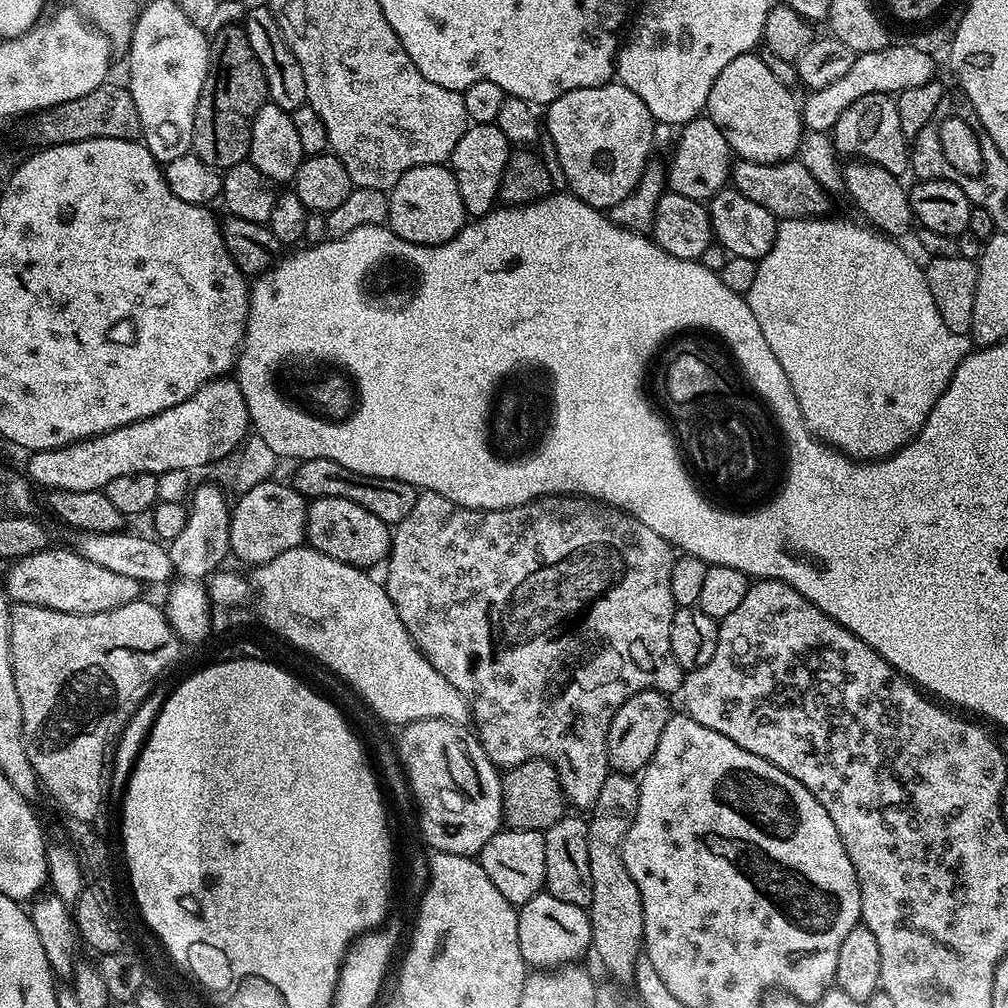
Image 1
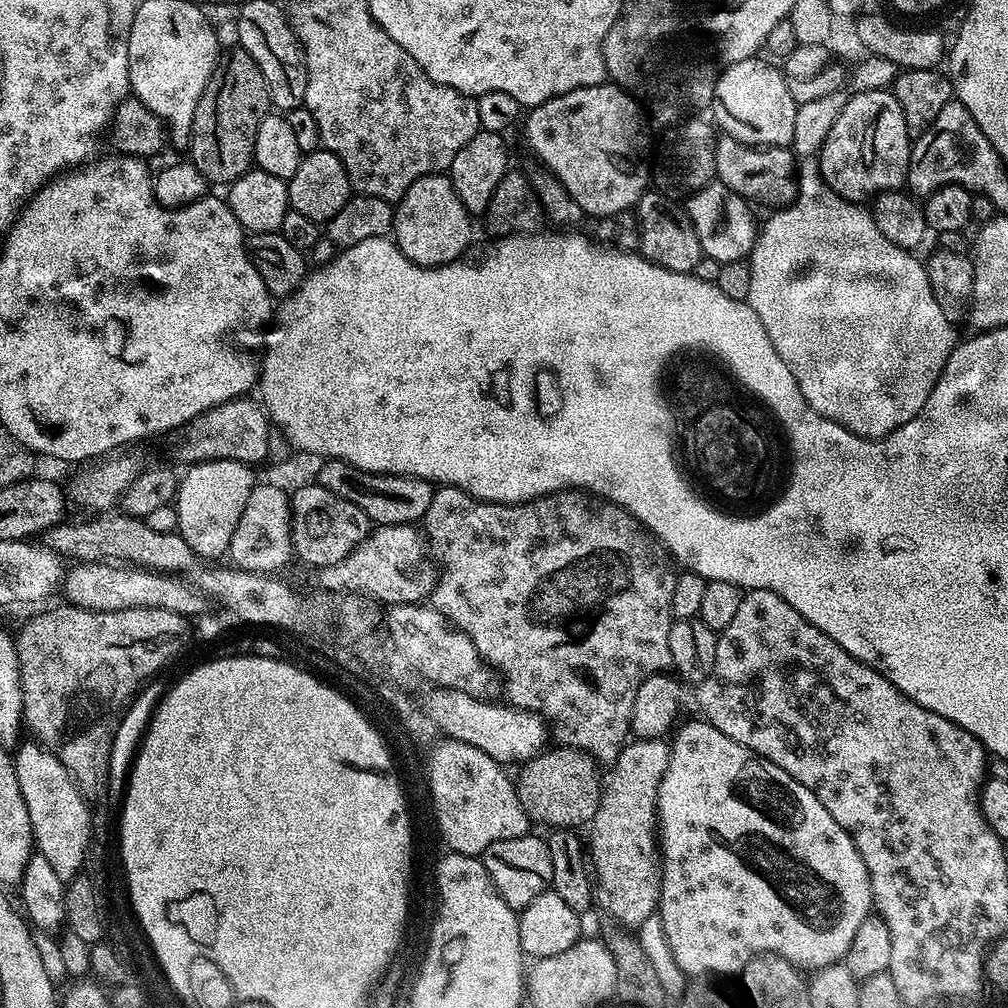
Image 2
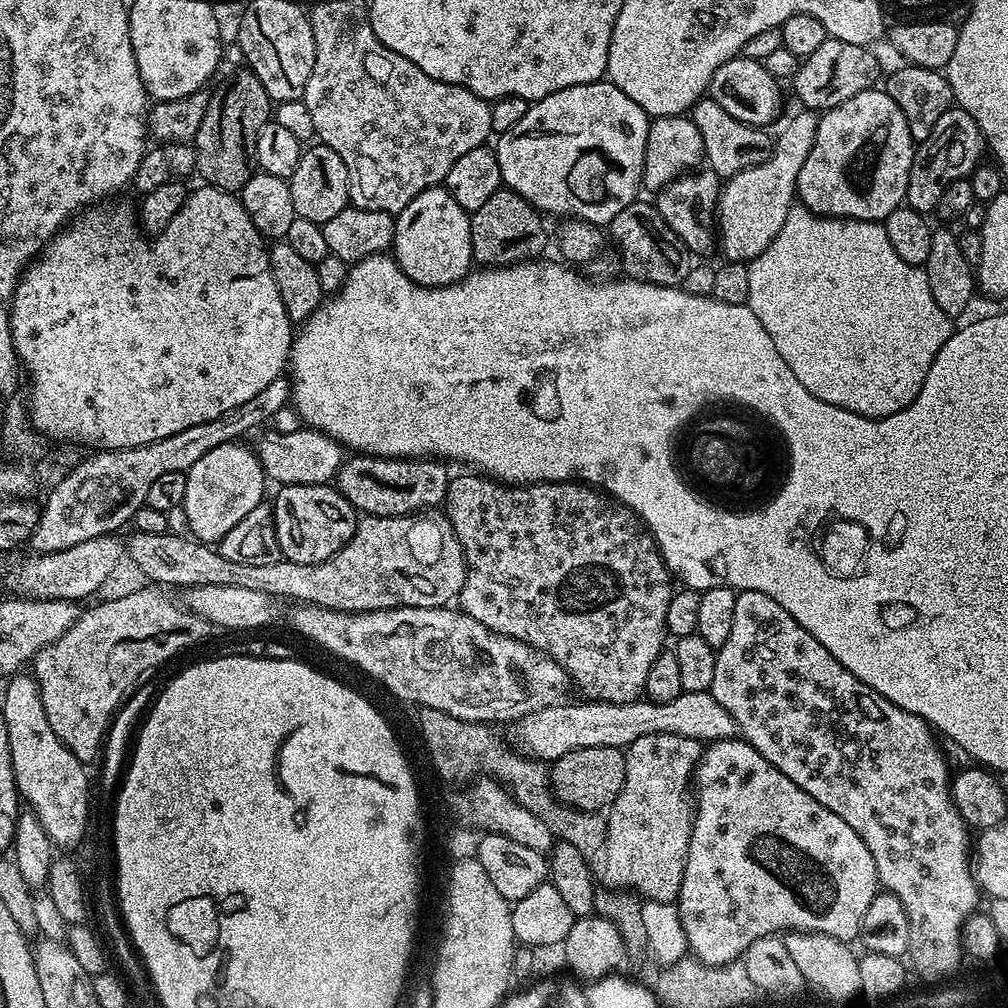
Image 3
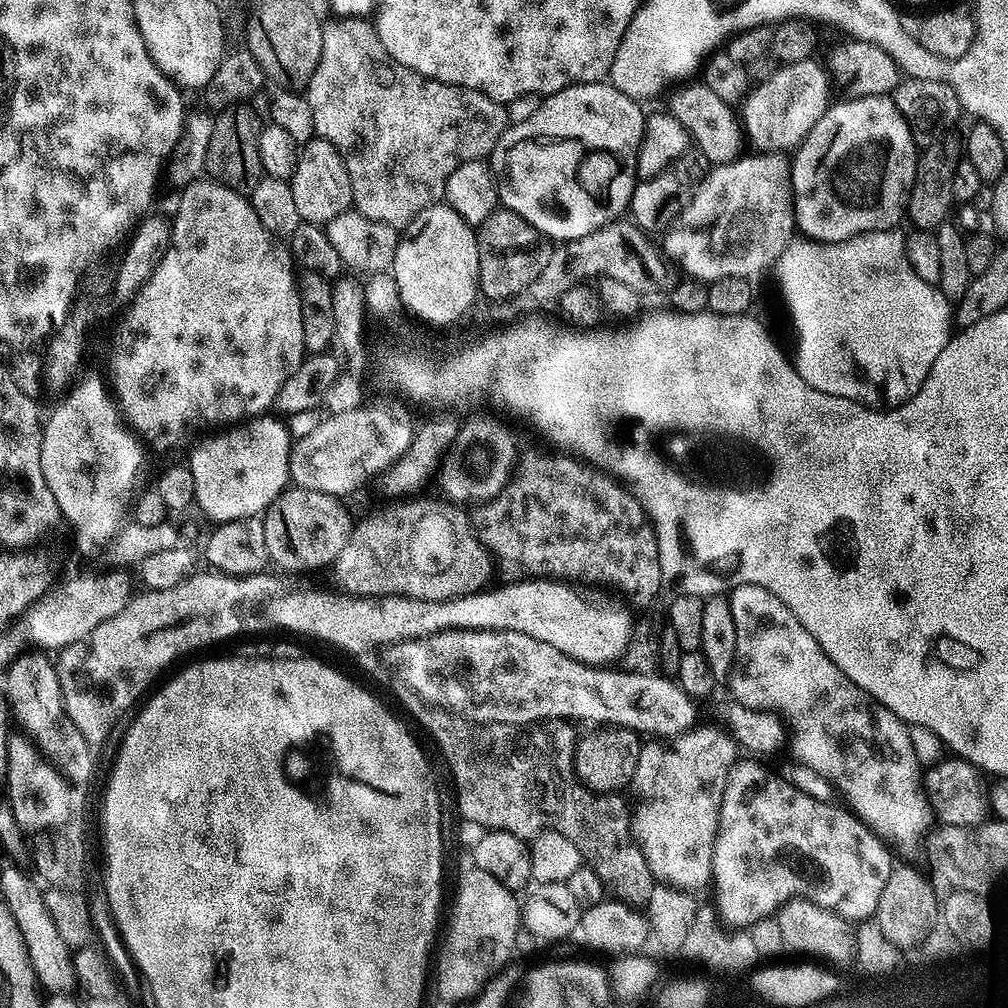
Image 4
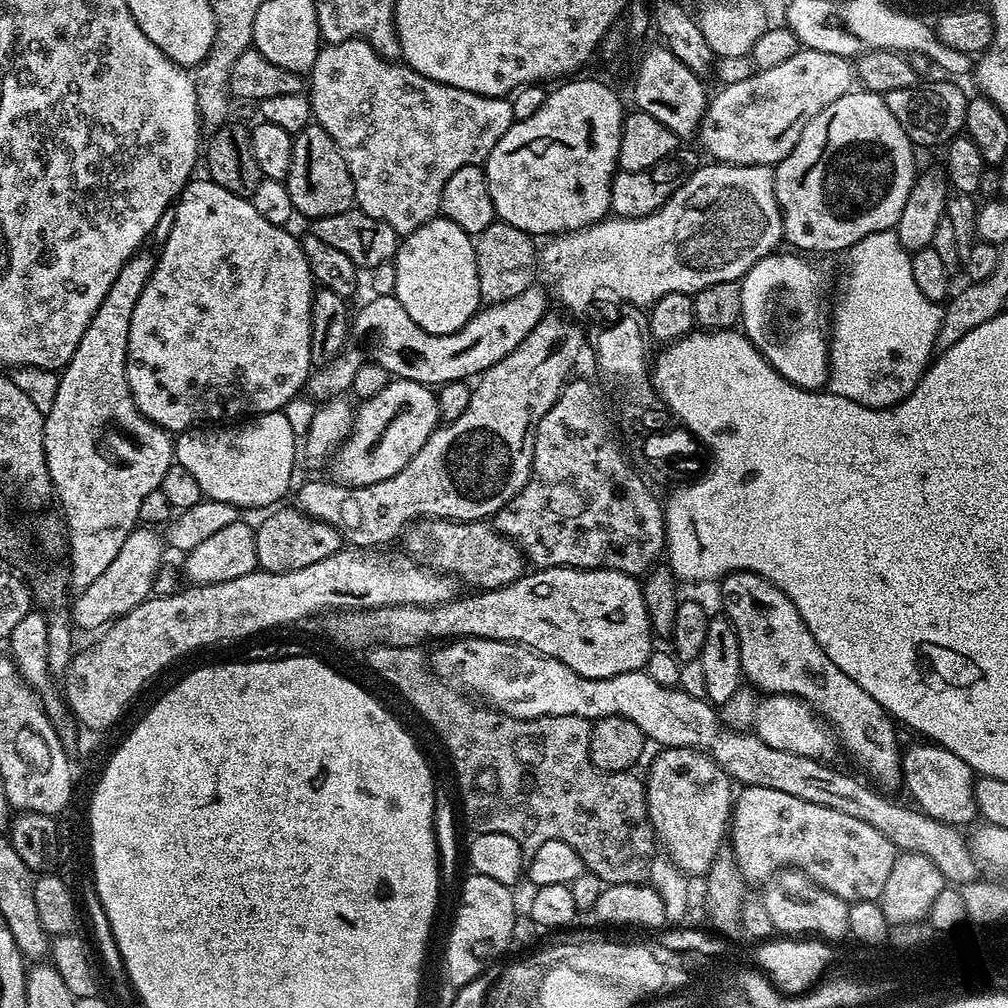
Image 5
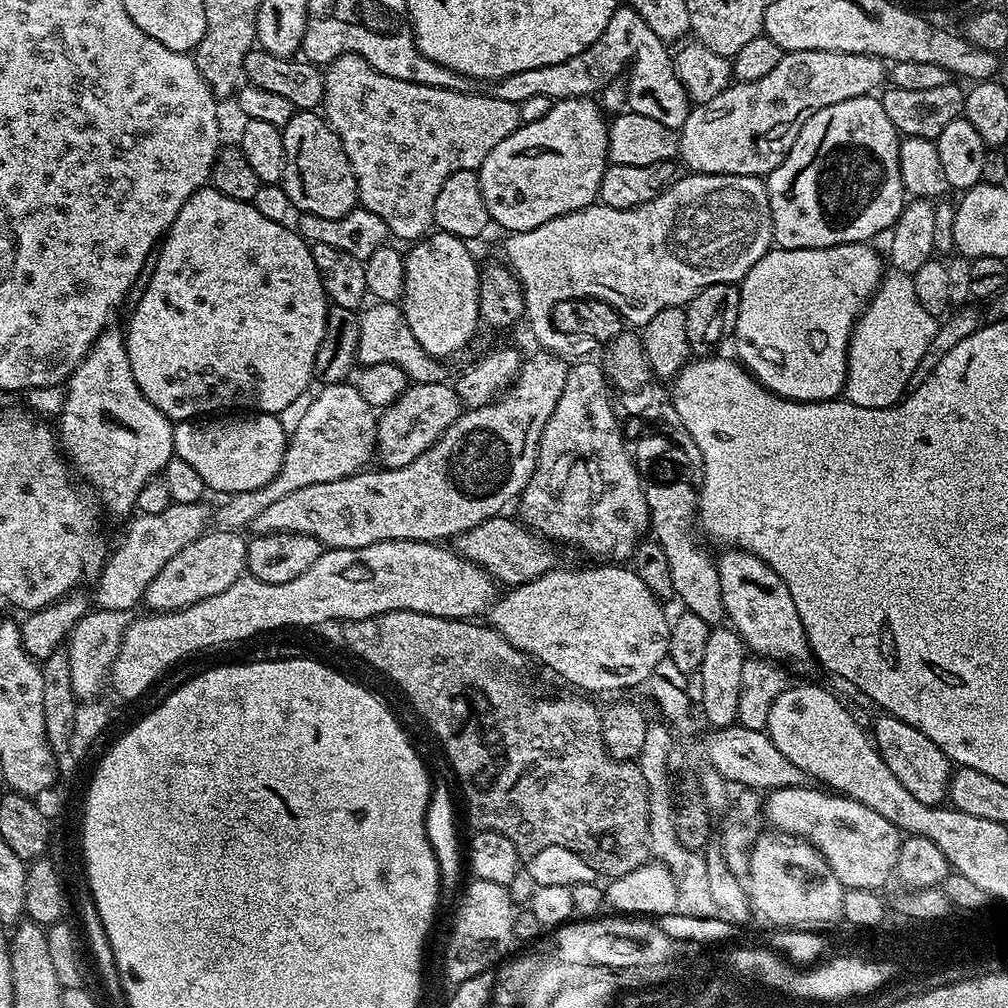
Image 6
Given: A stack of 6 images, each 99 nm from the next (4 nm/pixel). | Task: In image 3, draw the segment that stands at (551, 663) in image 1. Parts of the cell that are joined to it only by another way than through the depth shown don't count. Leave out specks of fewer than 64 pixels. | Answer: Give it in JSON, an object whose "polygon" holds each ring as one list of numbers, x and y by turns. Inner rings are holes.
{"polygon":[[480,474,472,475,476,476,453,475,451,479,449,479,446,498,442,505,444,515,448,517,449,522,452,523,454,530,458,534,458,542,462,546,464,557,468,563,468,577,458,597,458,607,460,611,470,614,470,618,482,622,482,626,486,626,492,632,497,632,503,636,509,636,515,640,526,642,530,647,537,648,538,651,546,653,548,656,552,657,553,660,557,660,564,668,564,673,568,675,569,681,571,681,575,687,577,684,578,687,584,688,585,697,587,697,588,700,604,700,608,704,629,704,632,700,641,699,641,697,645,695,644,687,646,686,646,674,650,674,650,666,654,666,654,658,658,658,658,654,665,651,666,648,666,644,664,644,664,636,666,637,666,629,664,627,664,623,666,622,666,606,670,606,670,598,674,591,674,577,672,573,668,571,667,566,664,565,664,560,660,556,660,550,656,547,656,539,652,537,651,532,648,531,647,524,645,524,635,512,631,512,625,504,621,504,618,500,613,500,607,492,595,486,589,486,583,482,550,480,542,484,521,484,517,486,514,484,502,484,499,480,485,478]]}

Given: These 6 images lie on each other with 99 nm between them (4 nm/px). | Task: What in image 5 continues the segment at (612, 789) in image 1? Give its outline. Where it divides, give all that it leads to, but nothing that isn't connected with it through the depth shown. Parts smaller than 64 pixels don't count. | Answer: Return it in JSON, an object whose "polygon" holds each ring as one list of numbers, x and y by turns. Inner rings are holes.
{"polygon":[[664,748,652,760,646,775,648,790,648,820,658,837,663,851,688,876,703,876,725,843,730,832,732,806,734,803,733,781,717,766,715,760,697,748]]}

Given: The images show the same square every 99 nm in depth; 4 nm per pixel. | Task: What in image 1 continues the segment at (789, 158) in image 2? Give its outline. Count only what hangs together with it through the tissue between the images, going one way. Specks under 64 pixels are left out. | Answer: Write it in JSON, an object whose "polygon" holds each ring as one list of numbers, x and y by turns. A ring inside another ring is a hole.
{"polygon":[[798,158,783,160,777,164,737,159,732,165,730,184,746,198,750,198,750,202,766,206,766,210,770,210,777,221,820,218,827,213,824,211,828,208,829,189,818,183,814,174,810,174,810,170,806,170,806,166,802,166]]}

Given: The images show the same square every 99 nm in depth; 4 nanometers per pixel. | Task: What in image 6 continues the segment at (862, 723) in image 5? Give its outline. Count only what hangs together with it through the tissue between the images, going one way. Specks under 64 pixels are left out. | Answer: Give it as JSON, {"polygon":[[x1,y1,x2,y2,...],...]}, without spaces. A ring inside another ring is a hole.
{"polygon":[[724,550,715,561,718,582,721,583,721,602,727,623,740,635,749,653,781,665,800,664,809,658,808,631,802,626,798,606,786,590,786,582,762,558,749,552]]}

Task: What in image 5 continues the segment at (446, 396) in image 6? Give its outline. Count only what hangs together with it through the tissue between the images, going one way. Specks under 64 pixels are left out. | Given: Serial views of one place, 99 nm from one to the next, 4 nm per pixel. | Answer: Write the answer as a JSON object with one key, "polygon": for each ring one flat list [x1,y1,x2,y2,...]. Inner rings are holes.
{"polygon":[[395,378,389,379,388,384,382,390,378,390,378,394,374,394,374,398,363,401,355,409,352,417,352,430,348,435,346,441,339,446,330,456,330,463,332,462,332,476,330,475,331,483,344,484,348,488,357,488,358,486,370,486,374,482,382,482,386,478,394,478,394,474,398,474,398,470,402,470,410,462,410,458,414,458,414,454,418,454,418,450,422,450,422,446,430,438,430,434,435,432,438,425,441,423,440,419,440,402,437,393,433,391,429,385,419,384,413,380,398,380]]}

